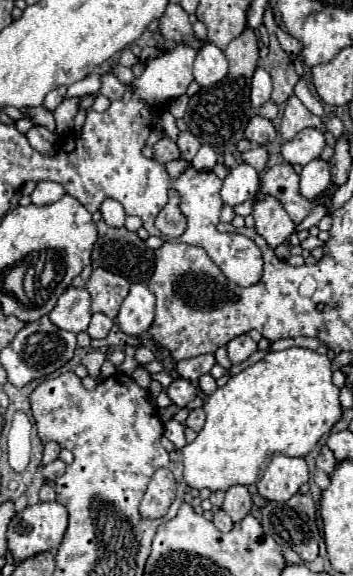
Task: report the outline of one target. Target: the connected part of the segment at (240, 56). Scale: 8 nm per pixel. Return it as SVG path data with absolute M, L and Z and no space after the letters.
M245 29L237 39L233 39L225 49L227 61L229 61L229 73L227 79L223 77L217 85L199 89L191 99L189 107L183 115L183 121L187 123L187 129L197 135L203 143L223 149L229 145L237 145L239 139L243 139L243 131L251 119L251 103L249 103L249 89L251 89L251 77L257 67L259 49L257 49L257 37L253 29Z

